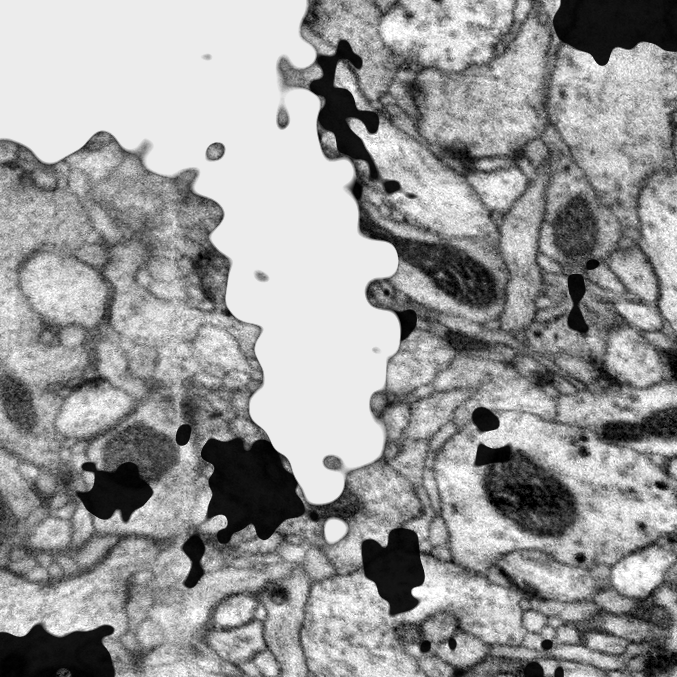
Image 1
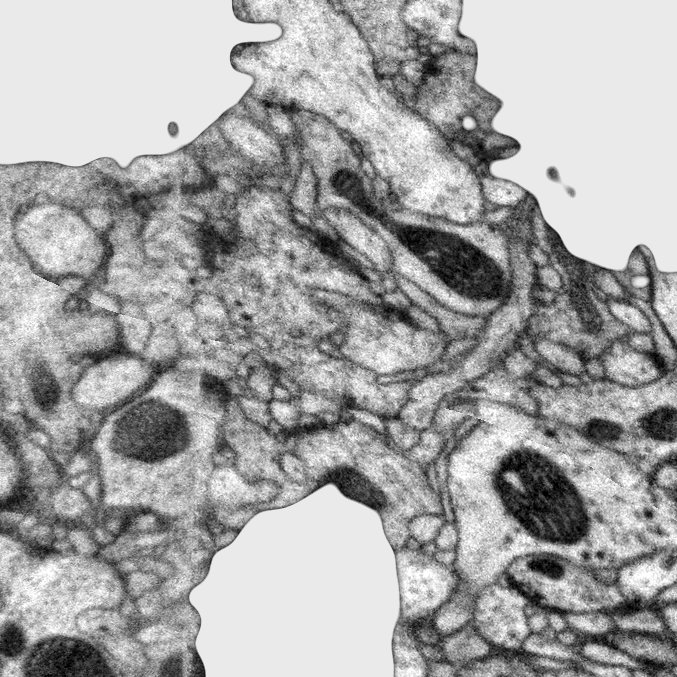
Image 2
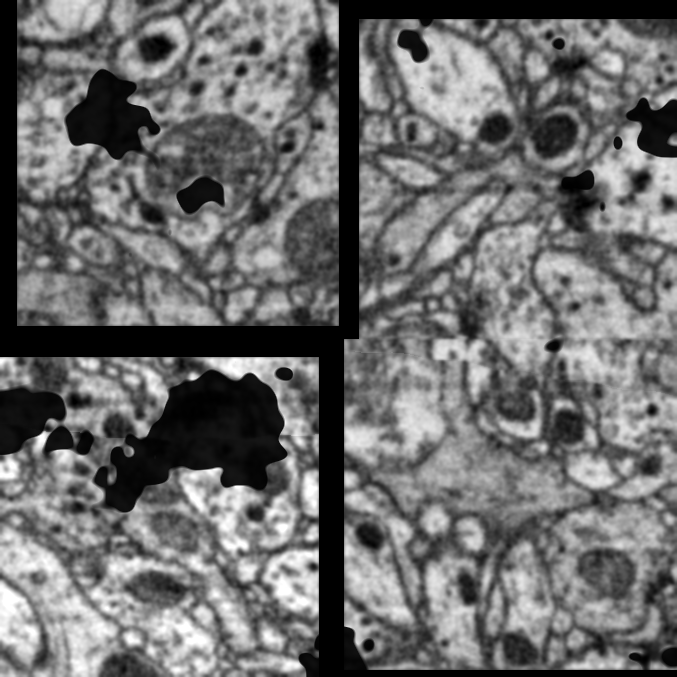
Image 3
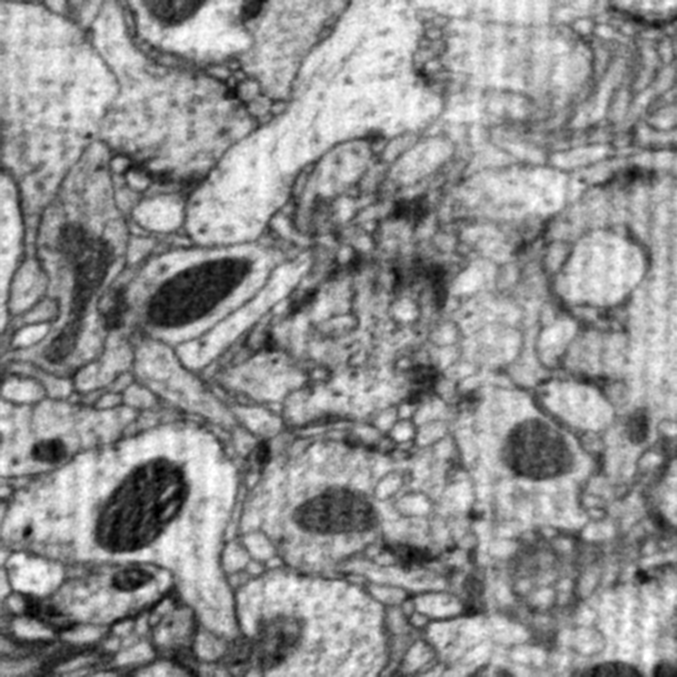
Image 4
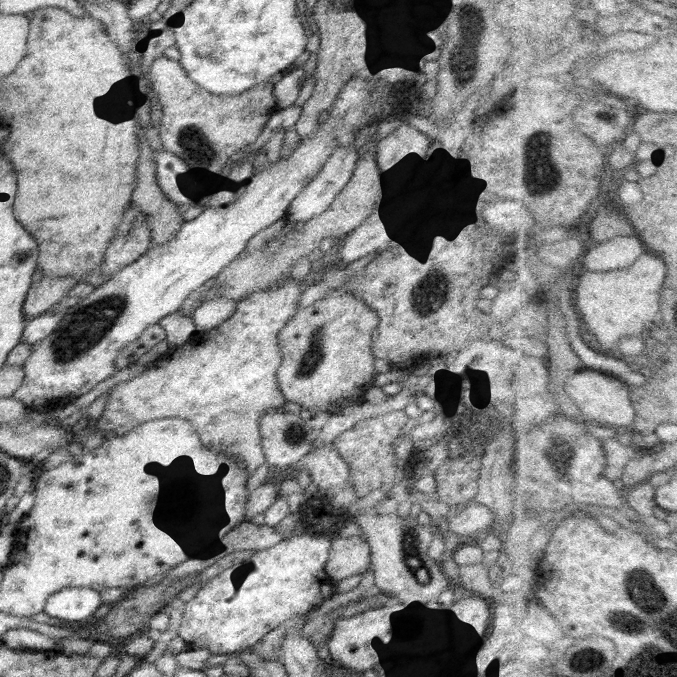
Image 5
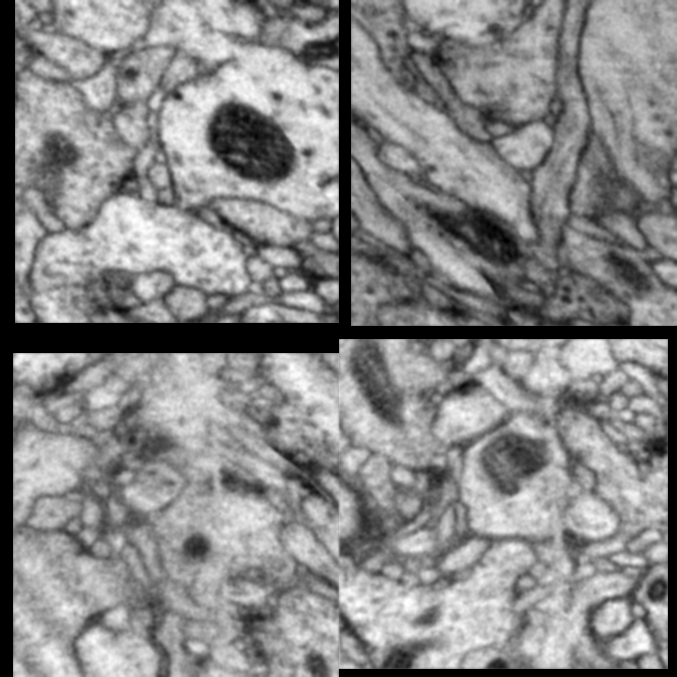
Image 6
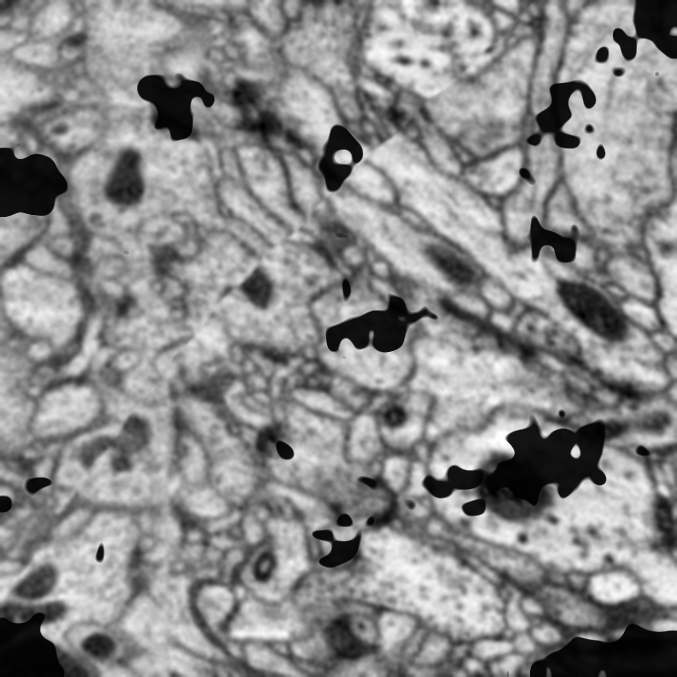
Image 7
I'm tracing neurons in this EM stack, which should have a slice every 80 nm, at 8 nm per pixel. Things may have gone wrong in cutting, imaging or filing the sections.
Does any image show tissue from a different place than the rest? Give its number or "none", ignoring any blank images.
3

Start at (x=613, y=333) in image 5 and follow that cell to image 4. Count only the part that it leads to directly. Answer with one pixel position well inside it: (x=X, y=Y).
(x=604, y=268)

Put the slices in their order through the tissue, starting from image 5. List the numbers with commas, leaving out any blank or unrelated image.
5, 7, 6, 1, 2, 4

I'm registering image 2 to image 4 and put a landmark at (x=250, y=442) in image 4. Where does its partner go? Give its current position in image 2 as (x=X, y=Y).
(x=434, y=429)

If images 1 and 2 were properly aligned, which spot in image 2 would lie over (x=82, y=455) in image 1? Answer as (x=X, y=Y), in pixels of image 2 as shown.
(x=98, y=425)

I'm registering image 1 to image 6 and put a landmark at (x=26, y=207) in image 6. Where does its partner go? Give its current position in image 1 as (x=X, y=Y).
(x=303, y=554)

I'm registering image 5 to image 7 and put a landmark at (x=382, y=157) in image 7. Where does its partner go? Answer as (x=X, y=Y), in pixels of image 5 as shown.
(x=304, y=169)

